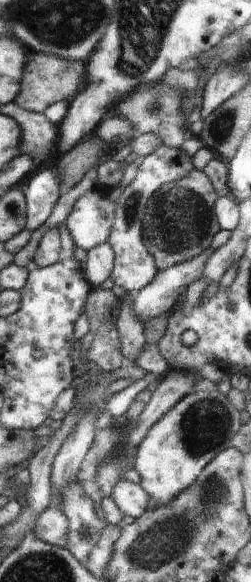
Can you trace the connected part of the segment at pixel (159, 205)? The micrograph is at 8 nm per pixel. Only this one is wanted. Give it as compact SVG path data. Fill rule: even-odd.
M193 168L184 178L164 184L147 200L142 240L146 250L153 256L158 272L192 260L210 246L221 229L214 212L218 198L206 173Z

